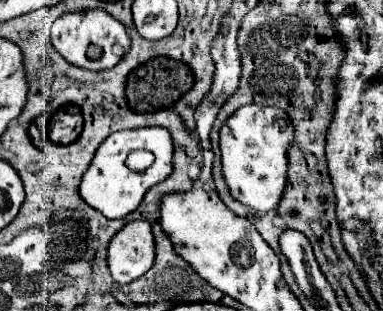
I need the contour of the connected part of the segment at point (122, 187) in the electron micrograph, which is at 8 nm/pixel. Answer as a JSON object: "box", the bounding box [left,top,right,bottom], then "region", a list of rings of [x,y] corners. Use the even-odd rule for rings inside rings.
{"box":[80,127,174,219],"region":[[[142,127],[142,129],[128,129],[128,131],[116,131],[112,133],[96,151],[88,171],[82,177],[80,183],[80,197],[96,211],[100,211],[104,217],[108,219],[124,219],[128,213],[132,213],[144,193],[164,181],[170,173],[172,173],[172,153],[174,153],[174,145],[172,145],[172,137],[168,133],[168,129],[164,127]],[[136,149],[144,149],[156,155],[156,163],[152,167],[148,167],[146,171],[130,171],[124,161],[128,157],[130,151]]]}

